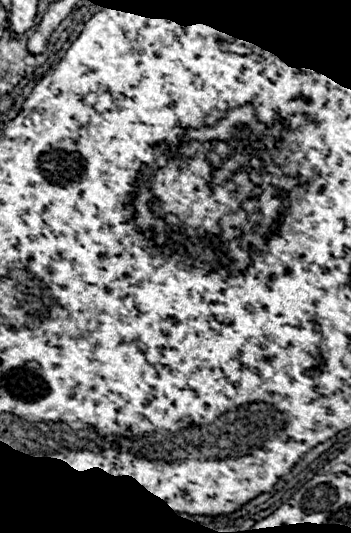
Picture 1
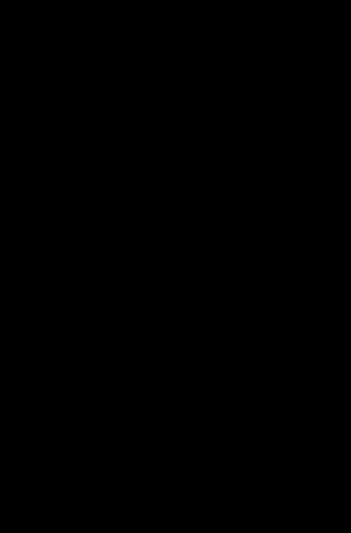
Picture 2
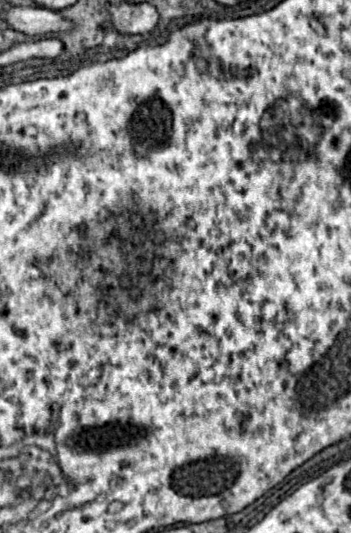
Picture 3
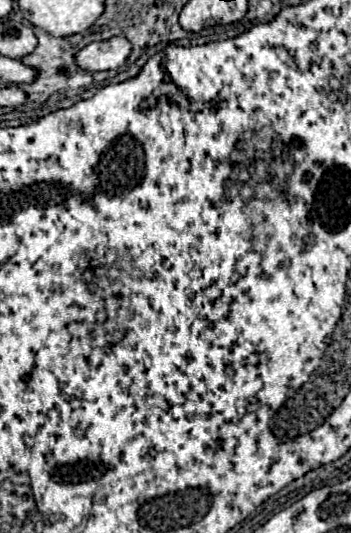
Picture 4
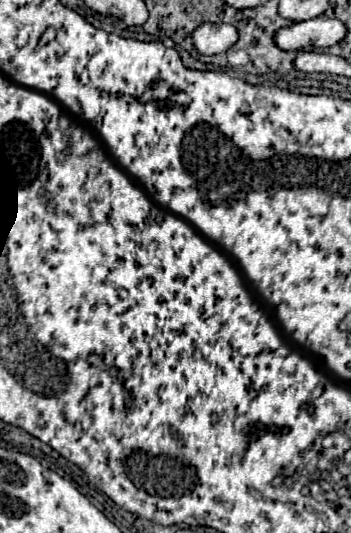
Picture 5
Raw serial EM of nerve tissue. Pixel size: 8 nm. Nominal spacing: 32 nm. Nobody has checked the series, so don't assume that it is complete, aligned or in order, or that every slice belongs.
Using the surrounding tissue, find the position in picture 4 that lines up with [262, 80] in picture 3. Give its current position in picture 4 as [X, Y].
[230, 111]

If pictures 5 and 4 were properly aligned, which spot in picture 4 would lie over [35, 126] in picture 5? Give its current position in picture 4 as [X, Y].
[316, 170]

